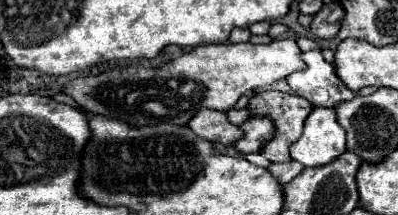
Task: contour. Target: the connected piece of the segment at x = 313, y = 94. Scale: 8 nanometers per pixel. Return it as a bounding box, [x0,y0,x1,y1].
[286,49,356,107]

